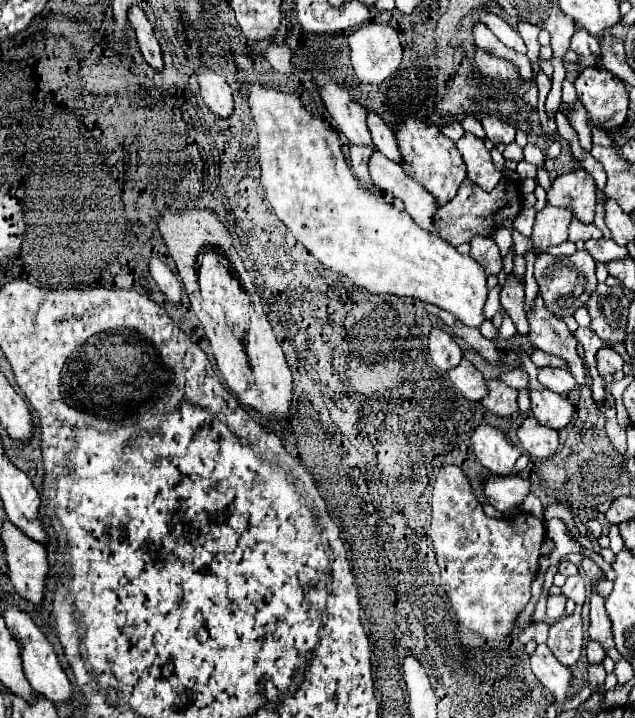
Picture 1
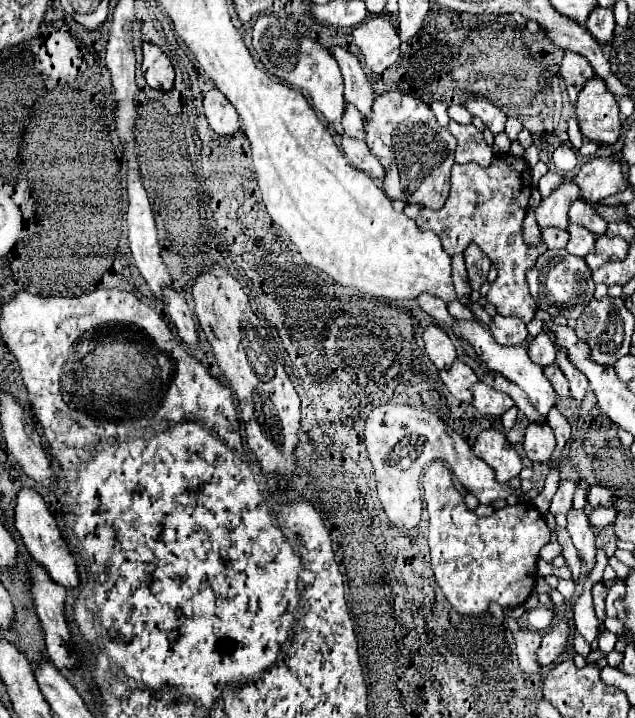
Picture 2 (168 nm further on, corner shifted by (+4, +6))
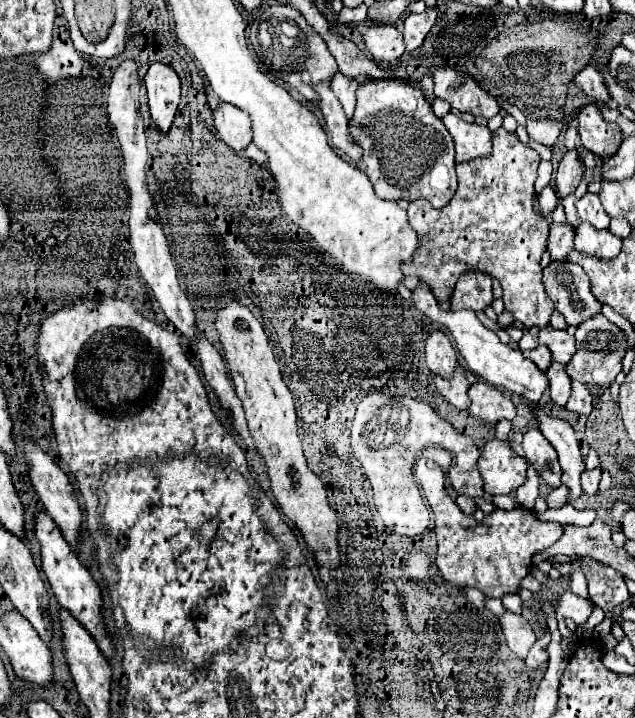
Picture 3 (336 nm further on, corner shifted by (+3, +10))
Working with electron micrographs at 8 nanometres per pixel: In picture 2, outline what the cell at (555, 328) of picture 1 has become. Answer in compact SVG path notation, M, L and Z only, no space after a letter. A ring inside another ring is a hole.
M557 352L557 366L561 368L561 372L567 376L569 380L569 388L571 388L571 398L575 400L583 400L585 392L587 392L587 386L589 386L589 380L567 360L567 354L565 352Z

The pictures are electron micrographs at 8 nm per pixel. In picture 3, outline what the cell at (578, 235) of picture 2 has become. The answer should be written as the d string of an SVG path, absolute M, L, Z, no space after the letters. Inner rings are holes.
M570 222L564 224L550 224L550 238L548 238L548 252L552 260L564 260L568 252L574 250L574 234L576 228Z

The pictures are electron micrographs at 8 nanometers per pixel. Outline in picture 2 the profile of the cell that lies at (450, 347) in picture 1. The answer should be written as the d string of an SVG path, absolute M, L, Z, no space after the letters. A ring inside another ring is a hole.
M437 324L427 326L423 332L423 342L429 360L435 364L437 370L445 370L453 364L453 360L457 356L455 346L451 344L451 338L447 336L447 332L441 326L437 326Z

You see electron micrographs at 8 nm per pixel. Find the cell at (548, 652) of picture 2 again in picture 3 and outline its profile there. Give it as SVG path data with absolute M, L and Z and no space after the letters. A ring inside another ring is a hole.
M544 634L542 638L536 640L536 644L530 648L530 654L526 658L526 666L528 668L538 668L540 664L544 664L548 660L548 652L546 652L546 646L551 640L550 634Z

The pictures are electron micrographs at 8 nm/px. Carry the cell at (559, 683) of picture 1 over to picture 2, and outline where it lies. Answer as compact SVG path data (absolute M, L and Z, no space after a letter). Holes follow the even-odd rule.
M519 630L519 632L513 632L513 638L515 638L521 670L525 670L529 674L539 674L541 668L535 660L535 652L541 644L541 634L535 630Z

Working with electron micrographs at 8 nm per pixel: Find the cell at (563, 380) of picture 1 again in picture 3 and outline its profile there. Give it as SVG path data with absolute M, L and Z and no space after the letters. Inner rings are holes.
M552 362L550 368L546 370L548 378L550 378L550 398L564 406L570 398L570 376L566 374L564 366L558 364L558 362Z

